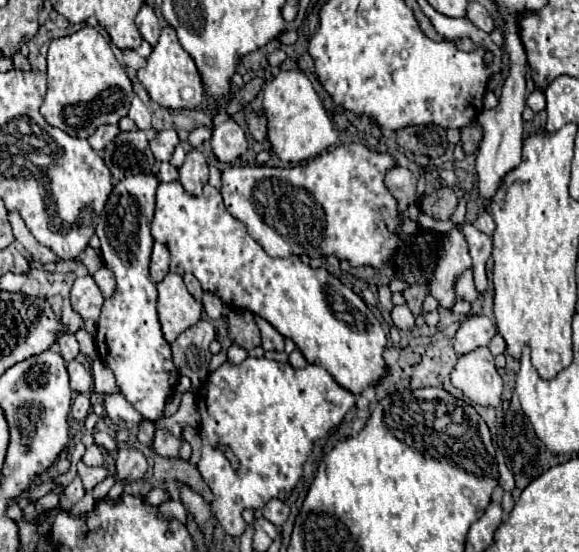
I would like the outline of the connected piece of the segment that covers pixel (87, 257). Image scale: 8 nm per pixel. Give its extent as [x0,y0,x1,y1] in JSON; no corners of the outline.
[82,245,102,275]

